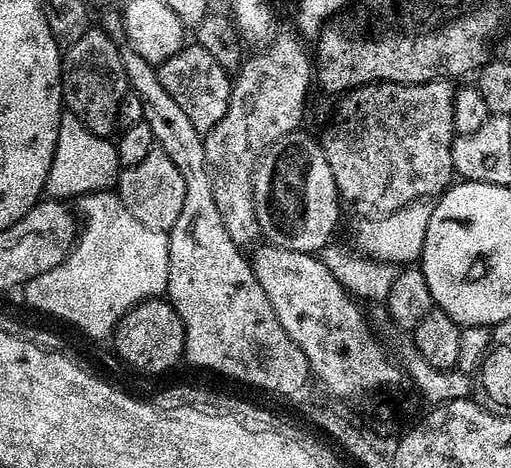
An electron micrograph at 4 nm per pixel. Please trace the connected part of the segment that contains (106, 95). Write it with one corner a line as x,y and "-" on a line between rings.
92,28
88,34
82,36
82,40
67,47
62,58
65,107
75,113
90,132
106,139
111,139
121,129
120,109
128,94
130,98
124,50
116,42
119,41
107,29

